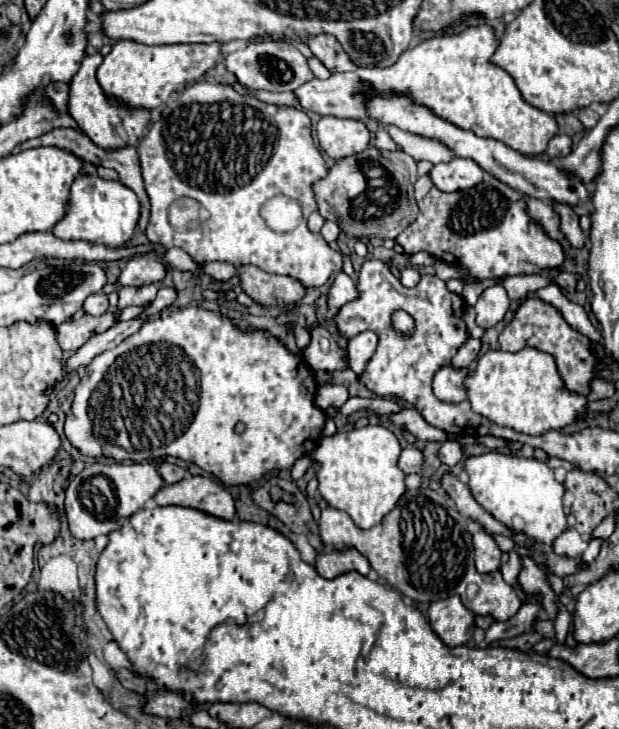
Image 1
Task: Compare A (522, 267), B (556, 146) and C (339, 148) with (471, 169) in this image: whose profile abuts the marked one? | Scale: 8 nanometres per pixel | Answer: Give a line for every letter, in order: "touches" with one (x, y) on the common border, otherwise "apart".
A: touches (460, 189)
B: apart
C: apart

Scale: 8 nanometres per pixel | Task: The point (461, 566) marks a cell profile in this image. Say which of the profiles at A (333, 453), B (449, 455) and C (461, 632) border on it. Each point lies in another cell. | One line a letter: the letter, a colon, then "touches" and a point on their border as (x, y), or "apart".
A: touches (362, 527)
B: apart
C: touches (460, 600)

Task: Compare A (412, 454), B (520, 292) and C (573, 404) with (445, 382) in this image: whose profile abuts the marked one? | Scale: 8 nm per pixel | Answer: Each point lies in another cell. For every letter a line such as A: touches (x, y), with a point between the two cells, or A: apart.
A: apart
B: apart
C: touches (465, 386)

